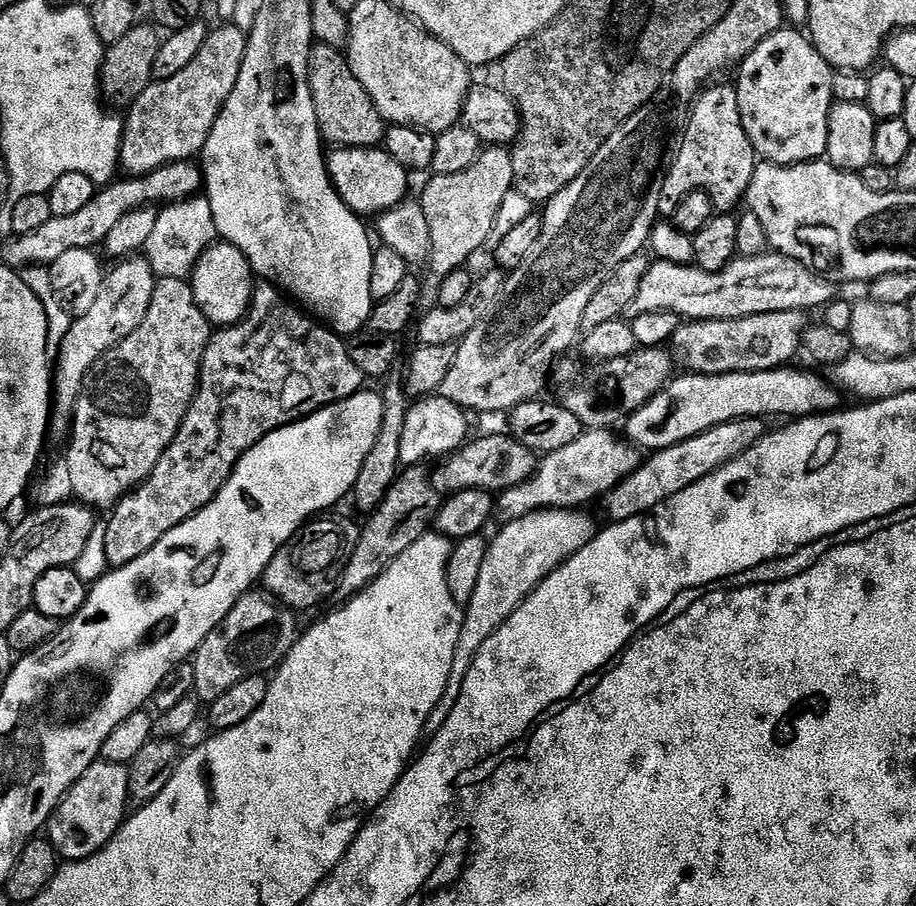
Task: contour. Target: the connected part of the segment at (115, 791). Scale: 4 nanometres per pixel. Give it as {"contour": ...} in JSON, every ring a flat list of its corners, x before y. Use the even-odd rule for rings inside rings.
{"contour":[[97,759,60,799,60,805,47,822,46,839,57,857,68,862,87,860,112,841,119,832,120,825,124,823,129,808,128,766]]}

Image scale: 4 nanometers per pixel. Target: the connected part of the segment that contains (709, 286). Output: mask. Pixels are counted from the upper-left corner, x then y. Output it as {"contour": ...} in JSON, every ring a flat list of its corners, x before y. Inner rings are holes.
{"contour":[[779,254,737,258,720,272,704,272,695,266,657,259,649,263,646,278,642,278,642,286,638,286,638,294,634,294,627,315,635,318,647,312,673,312,678,318,694,321,746,318,778,310,804,312,831,304,832,291,833,285,824,277,794,258]]}

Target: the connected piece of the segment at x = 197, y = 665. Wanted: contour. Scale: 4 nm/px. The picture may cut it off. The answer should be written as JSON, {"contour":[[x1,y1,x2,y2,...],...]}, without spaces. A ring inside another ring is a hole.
{"contour":[[249,590,232,607,230,614,226,614,226,618,222,618,222,622,218,622,210,634,206,634,191,657,196,700,217,700,226,694,226,690,230,690,230,686,242,682,242,678,271,673,297,642,296,616,293,609,281,606,263,591]]}

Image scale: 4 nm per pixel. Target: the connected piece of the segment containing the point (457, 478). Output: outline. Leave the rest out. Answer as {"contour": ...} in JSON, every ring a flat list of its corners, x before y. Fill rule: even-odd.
{"contour":[[510,434,504,436,480,436,469,439,459,452,441,459,434,468,434,483,441,497,447,498,466,488,478,488,491,494,499,494,507,488,526,482,536,472,537,453,531,452,522,442]]}

